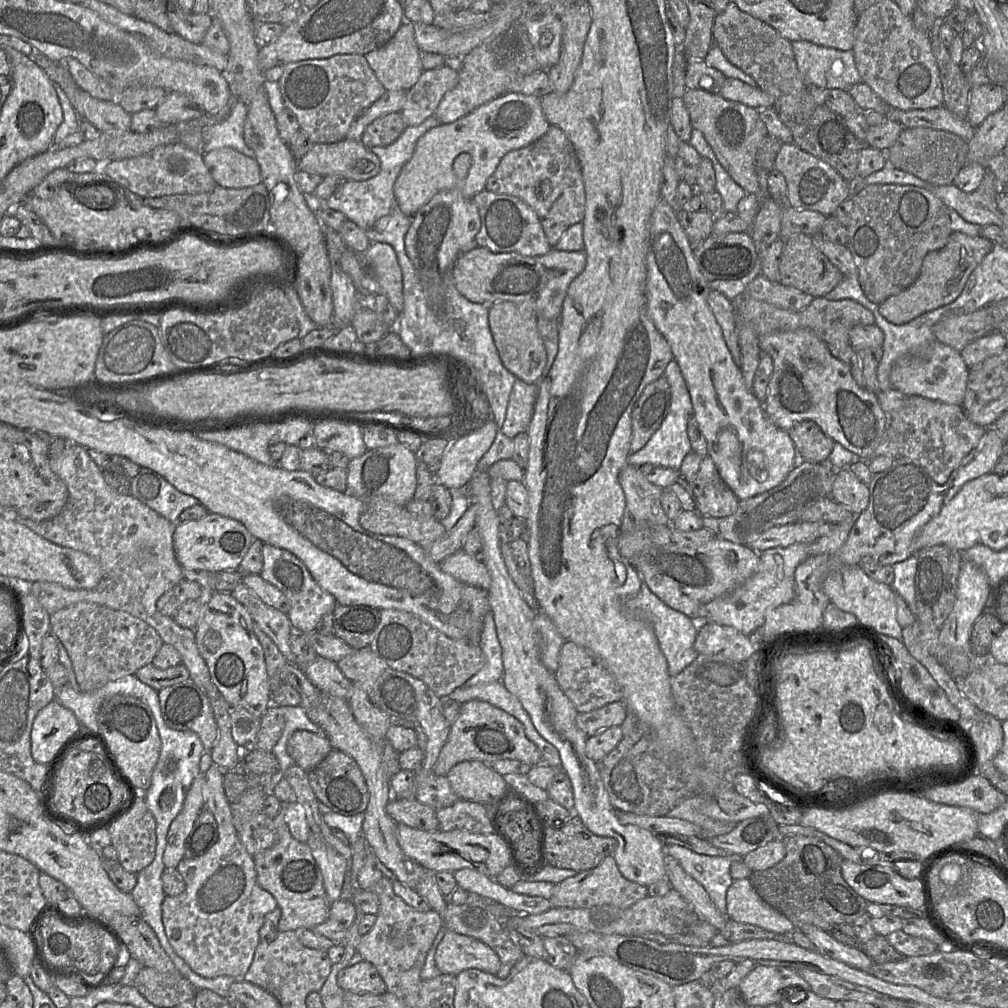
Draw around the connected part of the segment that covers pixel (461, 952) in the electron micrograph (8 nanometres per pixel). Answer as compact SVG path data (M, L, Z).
M447 930L435 952L435 962L443 974L457 976L464 970L478 969L497 975L501 962L489 946L466 935Z

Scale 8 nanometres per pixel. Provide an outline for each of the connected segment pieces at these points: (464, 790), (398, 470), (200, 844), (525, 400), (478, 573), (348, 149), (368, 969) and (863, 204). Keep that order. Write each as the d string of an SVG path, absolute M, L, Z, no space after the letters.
M478 760L457 763L446 778L460 799L482 803L488 812L494 812L507 798L518 797L500 773Z
M400 442L385 447L367 449L363 455L349 461L346 469L346 493L362 501L382 497L405 507L414 498L417 464L415 453Z
M206 807L198 814L185 841L184 858L204 855L218 840L218 828L213 814Z
M516 379L509 397L506 417L500 429L506 436L513 439L517 434L528 430L537 396L537 384Z
M463 550L448 556L439 563L440 569L462 584L469 584L488 591L491 585L490 574L482 560L478 560Z
M343 139L335 143L317 143L298 159L297 169L323 178L337 176L342 181L368 180L380 171L380 160L361 141Z
M362 960L342 969L337 976L338 985L345 992L384 995L387 987L376 967Z
M869 184L853 195L851 219L846 227L847 248L851 251L858 270L858 281L867 298L876 305L910 287L918 278L925 256L942 249L951 234L949 208L930 191L897 184Z

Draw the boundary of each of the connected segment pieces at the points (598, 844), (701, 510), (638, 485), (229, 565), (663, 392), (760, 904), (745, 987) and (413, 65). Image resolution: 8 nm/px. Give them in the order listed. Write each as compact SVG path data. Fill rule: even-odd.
M573 812L571 818L559 829L545 827L544 853L549 865L560 869L571 869L577 872L598 866L607 856L613 855L618 845L612 837L593 834Z
M708 454L703 457L699 470L689 483L696 498L696 511L701 516L723 518L736 511L740 500L722 480Z
M627 464L620 472L619 481L626 500L622 532L633 532L644 523L670 525L661 504L663 489L648 481L639 467Z
M210 512L198 520L176 523L173 532L174 553L179 565L209 573L238 570L254 540L255 537L239 521Z
M664 374L648 384L632 411L630 453L642 449L660 428L671 404L670 385Z
M750 878L735 880L731 884L726 903L729 919L759 926L778 935L791 935L792 940L794 924L758 895Z
M757 963L754 969L742 980L739 986L740 997L747 1006L777 1007L783 1000L783 991L788 987L799 988L792 992L791 998L806 993L810 989L804 978L791 967L778 967Z
M402 24L393 38L365 56L386 90L409 90L424 72L412 24Z

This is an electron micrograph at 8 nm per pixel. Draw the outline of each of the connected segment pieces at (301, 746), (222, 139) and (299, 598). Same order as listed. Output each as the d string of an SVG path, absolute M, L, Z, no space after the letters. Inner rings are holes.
M297 730L287 742L289 756L307 773L316 768L331 750L332 746L323 733Z
M238 100L230 113L221 122L212 124L207 129L204 129L203 153L229 147L248 157L255 158L254 151L246 145L243 137L247 112L247 106Z
M264 543L262 555L263 567L259 576L277 587L289 600L291 607L287 616L293 630L299 633L315 631L321 618L333 613L337 603L335 598L315 582L304 563L291 552Z

